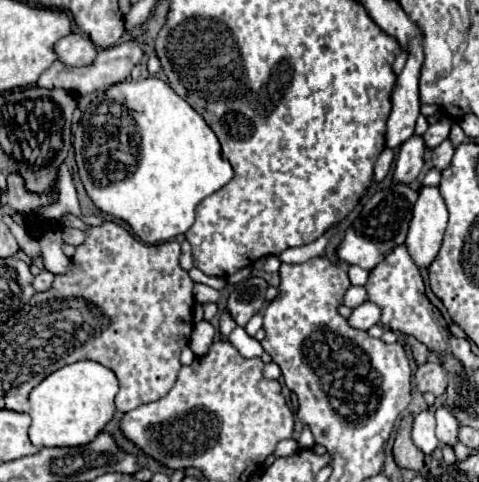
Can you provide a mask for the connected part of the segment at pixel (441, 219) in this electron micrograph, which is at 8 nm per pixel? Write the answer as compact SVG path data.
M420 186L406 236L406 248L420 268L428 268L436 258L446 222L448 210L438 186Z

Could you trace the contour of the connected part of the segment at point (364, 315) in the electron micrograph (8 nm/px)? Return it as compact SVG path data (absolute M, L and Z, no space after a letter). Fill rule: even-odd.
M366 302L352 312L352 316L348 318L348 324L360 330L370 330L374 324L380 324L380 314L382 310L374 302Z

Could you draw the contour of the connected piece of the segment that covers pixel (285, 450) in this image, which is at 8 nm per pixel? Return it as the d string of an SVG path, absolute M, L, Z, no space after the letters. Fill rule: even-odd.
M286 439L280 441L274 451L274 456L277 457L286 457L291 456L299 450L299 446L294 439Z

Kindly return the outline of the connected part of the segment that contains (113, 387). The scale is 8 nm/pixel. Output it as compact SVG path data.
M80 360L46 376L30 392L30 442L42 446L82 446L96 438L100 430L112 420L114 396L118 392L116 374L92 360Z

